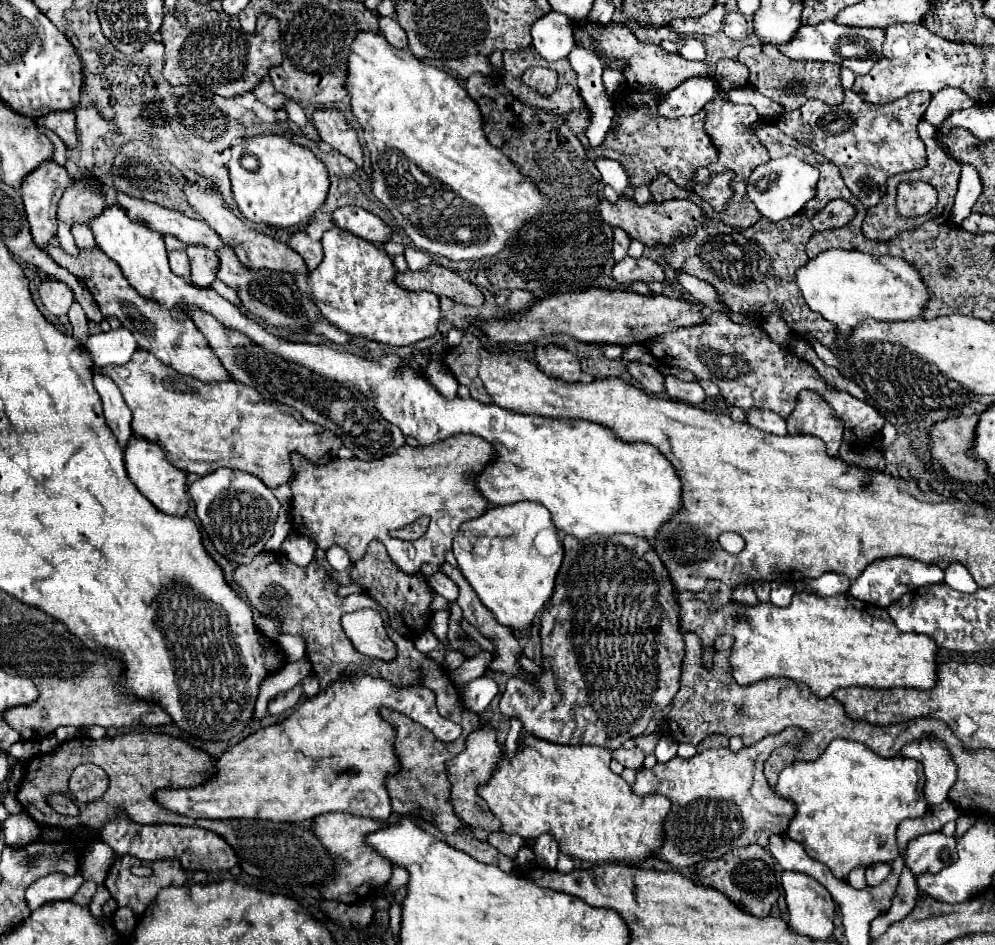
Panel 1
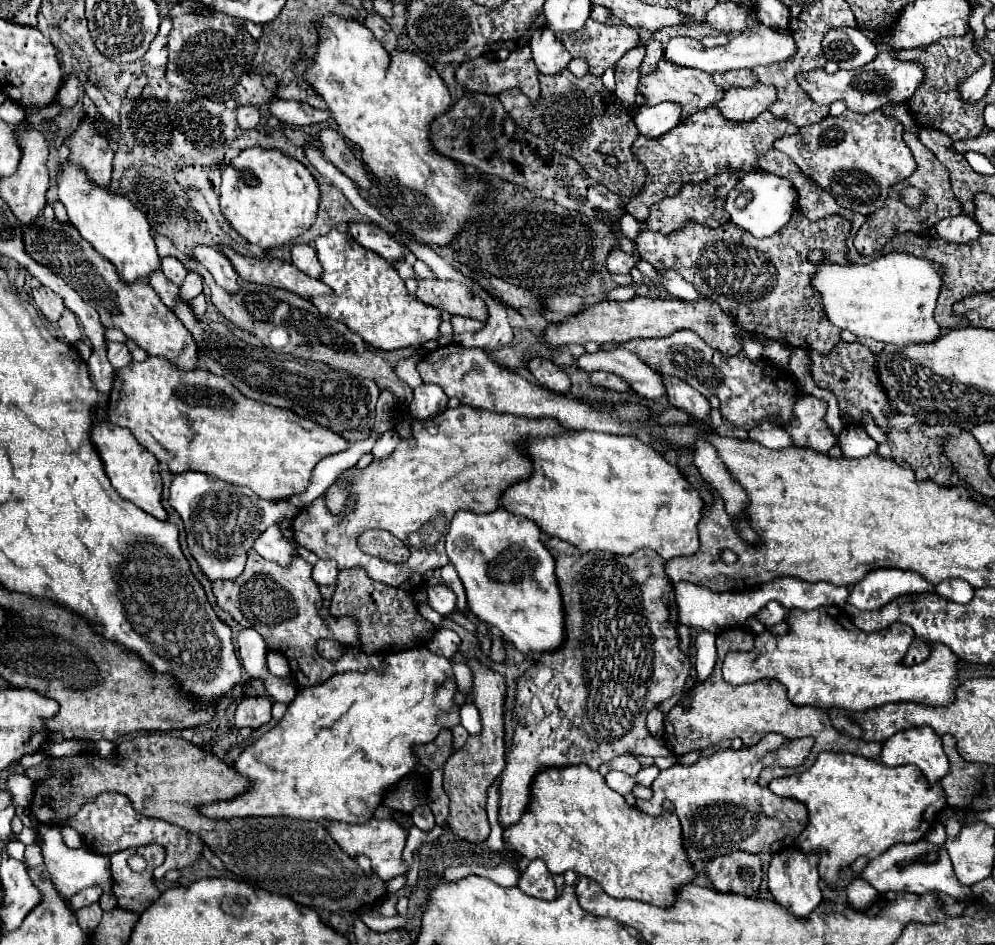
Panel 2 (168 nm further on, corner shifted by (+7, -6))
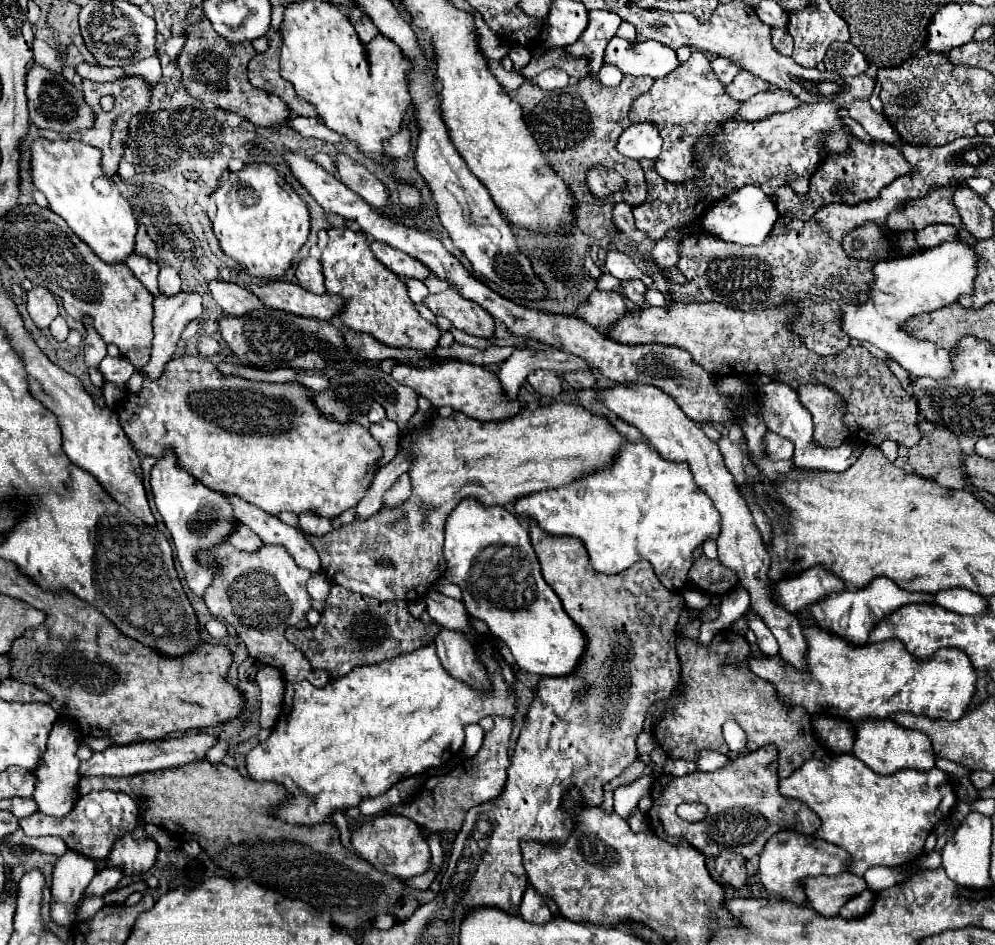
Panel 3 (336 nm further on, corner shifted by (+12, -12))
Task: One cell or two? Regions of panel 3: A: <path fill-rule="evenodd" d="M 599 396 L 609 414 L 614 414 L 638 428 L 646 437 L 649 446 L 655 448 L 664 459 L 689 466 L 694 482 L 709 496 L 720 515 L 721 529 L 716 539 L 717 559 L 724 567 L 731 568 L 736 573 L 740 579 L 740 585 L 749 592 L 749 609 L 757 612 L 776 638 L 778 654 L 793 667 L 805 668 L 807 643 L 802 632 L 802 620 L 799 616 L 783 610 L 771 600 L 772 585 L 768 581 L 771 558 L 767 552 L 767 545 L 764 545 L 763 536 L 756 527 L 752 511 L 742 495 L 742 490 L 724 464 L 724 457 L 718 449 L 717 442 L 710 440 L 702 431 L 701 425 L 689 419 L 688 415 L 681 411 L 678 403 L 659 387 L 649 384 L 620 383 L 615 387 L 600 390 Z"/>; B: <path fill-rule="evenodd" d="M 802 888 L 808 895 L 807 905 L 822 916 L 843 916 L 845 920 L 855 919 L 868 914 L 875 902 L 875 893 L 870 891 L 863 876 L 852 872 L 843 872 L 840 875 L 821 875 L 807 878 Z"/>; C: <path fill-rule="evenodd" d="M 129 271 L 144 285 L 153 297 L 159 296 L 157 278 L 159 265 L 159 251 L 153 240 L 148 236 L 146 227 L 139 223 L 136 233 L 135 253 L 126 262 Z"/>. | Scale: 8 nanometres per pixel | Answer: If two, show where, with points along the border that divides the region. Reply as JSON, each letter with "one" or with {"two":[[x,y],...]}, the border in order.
{"A":"one","B":{"two":[[868,889],[864,889],[844,903],[839,908],[839,914]]},"C":{"two":[[134,253],[147,257],[158,265]]}}

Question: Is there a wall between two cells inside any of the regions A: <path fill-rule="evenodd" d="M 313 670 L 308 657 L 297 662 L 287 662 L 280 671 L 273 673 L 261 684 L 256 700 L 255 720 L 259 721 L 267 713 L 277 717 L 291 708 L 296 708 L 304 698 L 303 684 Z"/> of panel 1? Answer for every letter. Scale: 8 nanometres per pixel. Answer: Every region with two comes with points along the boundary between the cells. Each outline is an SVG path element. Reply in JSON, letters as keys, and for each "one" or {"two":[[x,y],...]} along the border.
{"A":{"two":[[300,683],[296,683],[290,689],[277,694],[268,703],[267,712]]}}

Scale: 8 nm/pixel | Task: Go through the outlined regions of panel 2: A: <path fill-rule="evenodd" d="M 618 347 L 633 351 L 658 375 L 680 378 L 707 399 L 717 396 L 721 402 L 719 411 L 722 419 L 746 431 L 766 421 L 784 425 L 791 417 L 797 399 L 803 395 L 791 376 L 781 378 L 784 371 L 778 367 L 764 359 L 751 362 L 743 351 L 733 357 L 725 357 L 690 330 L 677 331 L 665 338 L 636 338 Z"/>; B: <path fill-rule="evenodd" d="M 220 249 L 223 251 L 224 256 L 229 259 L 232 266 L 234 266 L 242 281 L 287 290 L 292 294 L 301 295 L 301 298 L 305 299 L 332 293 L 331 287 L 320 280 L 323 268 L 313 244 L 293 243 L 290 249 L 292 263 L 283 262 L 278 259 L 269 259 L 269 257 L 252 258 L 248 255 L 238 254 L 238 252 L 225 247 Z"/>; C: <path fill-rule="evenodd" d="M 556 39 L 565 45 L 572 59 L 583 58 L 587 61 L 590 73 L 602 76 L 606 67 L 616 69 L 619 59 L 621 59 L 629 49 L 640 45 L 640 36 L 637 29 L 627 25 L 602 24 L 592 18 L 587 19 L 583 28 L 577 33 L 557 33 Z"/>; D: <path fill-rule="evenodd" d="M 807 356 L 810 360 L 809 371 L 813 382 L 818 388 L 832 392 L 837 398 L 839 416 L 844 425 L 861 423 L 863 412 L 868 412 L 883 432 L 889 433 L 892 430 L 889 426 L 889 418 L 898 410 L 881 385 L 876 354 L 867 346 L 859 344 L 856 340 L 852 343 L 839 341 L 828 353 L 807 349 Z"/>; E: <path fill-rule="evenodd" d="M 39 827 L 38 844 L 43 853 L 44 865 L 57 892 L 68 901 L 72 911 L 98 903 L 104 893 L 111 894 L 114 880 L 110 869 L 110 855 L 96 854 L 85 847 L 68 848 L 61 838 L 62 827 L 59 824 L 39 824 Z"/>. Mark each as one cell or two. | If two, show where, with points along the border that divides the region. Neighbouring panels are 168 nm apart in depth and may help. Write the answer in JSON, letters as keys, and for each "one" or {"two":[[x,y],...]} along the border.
{"A":"one","B":{"two":[[291,263],[304,273],[319,279]]},"C":"one","D":"one","E":{"two":[[104,892],[99,885],[91,885],[75,893],[68,901]]}}

